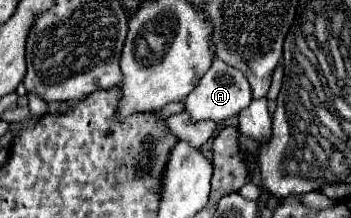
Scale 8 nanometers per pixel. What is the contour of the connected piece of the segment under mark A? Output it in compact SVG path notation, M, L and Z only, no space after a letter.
M214 59L210 71L200 79L200 83L194 87L194 91L186 97L186 111L194 121L210 119L210 121L222 121L228 117L238 115L242 109L246 109L252 101L252 89L248 79L242 71L230 67L222 59Z

